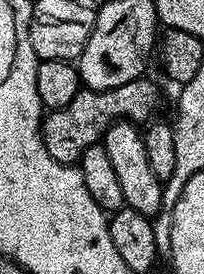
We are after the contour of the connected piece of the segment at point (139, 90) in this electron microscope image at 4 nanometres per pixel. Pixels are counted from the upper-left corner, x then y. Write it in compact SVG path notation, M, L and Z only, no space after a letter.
M139 79L132 83L124 83L124 87L115 89L83 88L68 103L68 107L49 110L42 118L42 142L61 165L77 165L78 161L88 151L88 147L99 144L106 136L106 129L115 121L132 121L146 123L155 116L158 109L158 89L147 79Z

